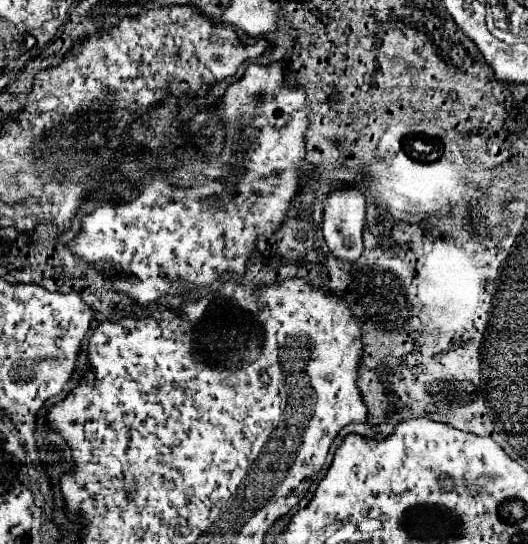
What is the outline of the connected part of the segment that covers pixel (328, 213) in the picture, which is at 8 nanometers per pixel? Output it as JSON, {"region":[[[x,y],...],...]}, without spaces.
{"region":[[[342,189],[328,195],[324,203],[322,231],[324,231],[326,245],[330,247],[330,253],[336,259],[344,263],[356,263],[360,259],[360,255],[364,253],[364,241],[362,241],[364,223],[366,223],[366,199],[360,189]]]}

